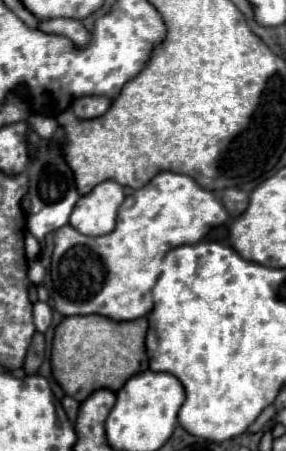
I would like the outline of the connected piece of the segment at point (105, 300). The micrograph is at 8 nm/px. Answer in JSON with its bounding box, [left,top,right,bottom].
[52,171,228,321]

